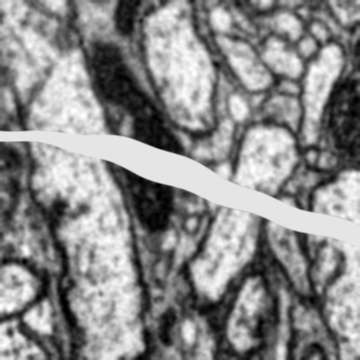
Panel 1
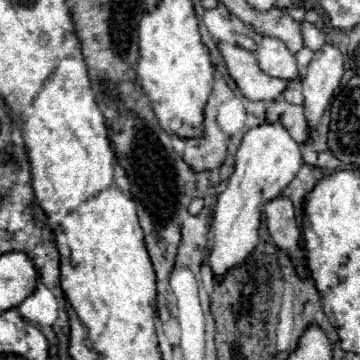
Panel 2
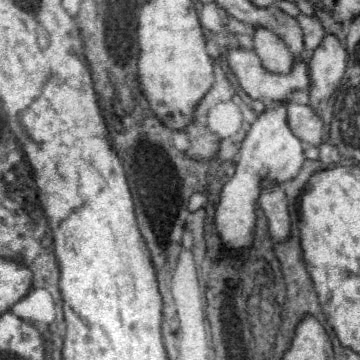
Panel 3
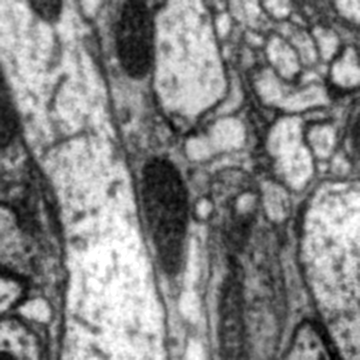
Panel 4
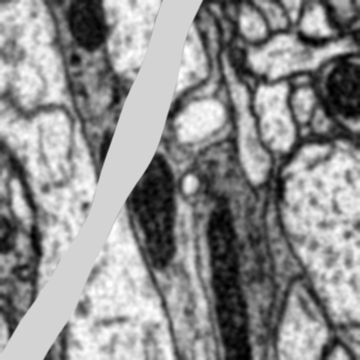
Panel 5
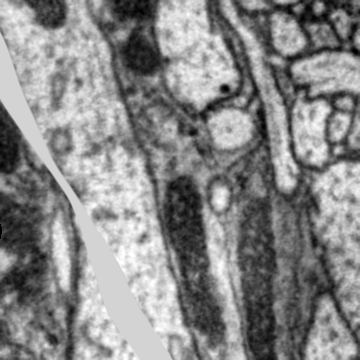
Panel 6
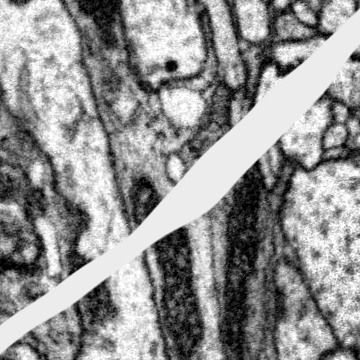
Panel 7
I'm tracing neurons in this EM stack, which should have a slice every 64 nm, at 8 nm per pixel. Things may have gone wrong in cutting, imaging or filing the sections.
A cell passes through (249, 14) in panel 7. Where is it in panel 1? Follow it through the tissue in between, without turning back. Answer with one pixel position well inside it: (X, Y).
(282, 59)

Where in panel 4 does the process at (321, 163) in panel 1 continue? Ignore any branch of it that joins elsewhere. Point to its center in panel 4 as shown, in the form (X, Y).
(341, 165)

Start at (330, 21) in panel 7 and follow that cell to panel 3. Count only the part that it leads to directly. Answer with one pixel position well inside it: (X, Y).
(329, 62)

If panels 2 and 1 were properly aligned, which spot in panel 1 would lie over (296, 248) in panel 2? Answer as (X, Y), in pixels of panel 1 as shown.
(293, 258)

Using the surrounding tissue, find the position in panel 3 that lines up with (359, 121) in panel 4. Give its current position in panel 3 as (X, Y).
(347, 102)

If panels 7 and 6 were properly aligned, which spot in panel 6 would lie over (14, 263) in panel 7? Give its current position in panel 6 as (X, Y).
(24, 298)

